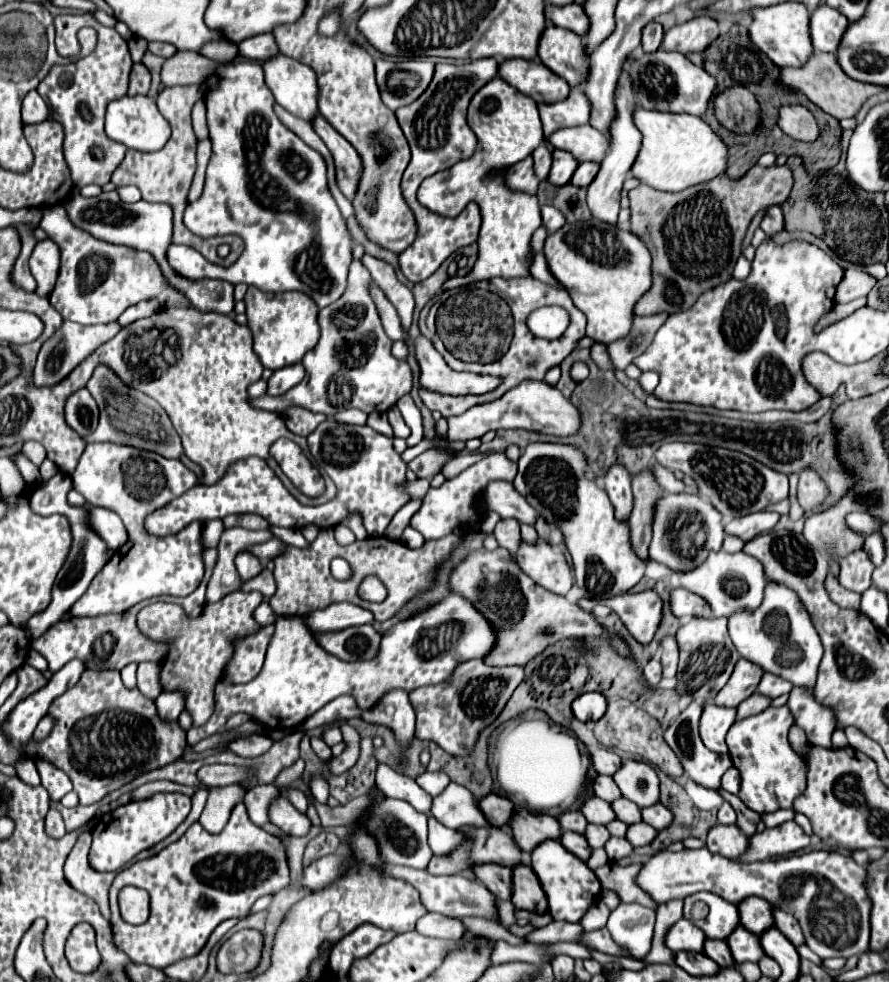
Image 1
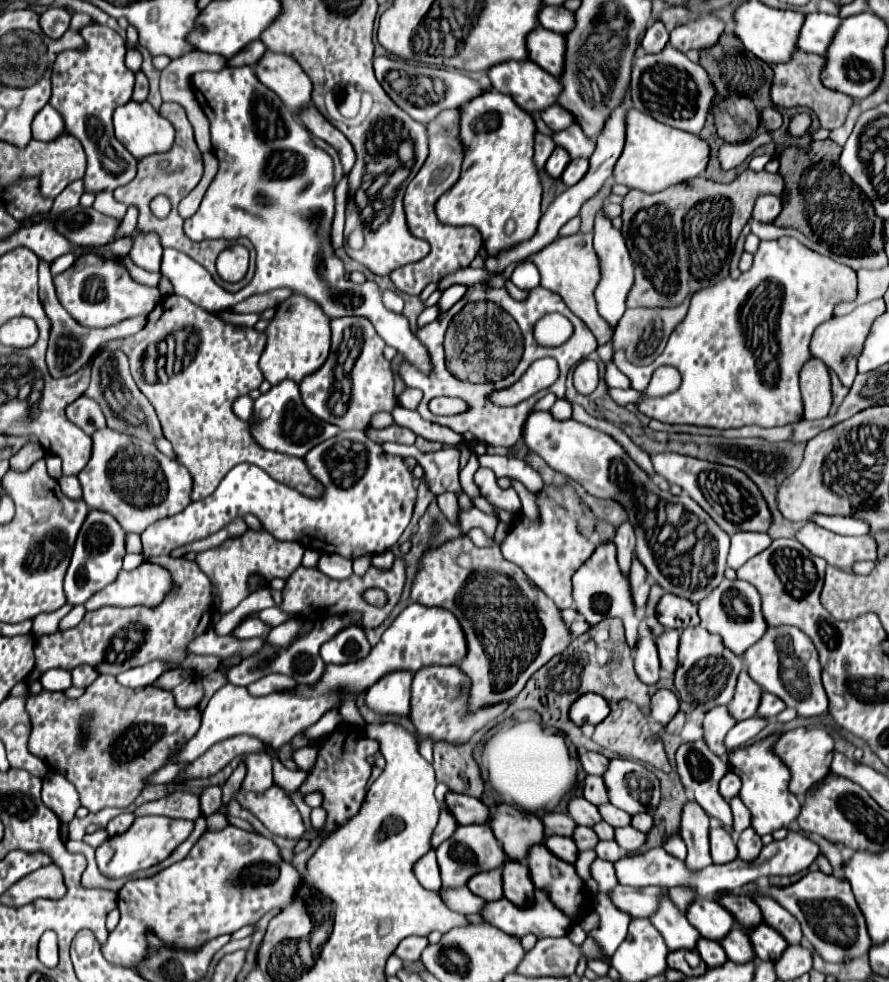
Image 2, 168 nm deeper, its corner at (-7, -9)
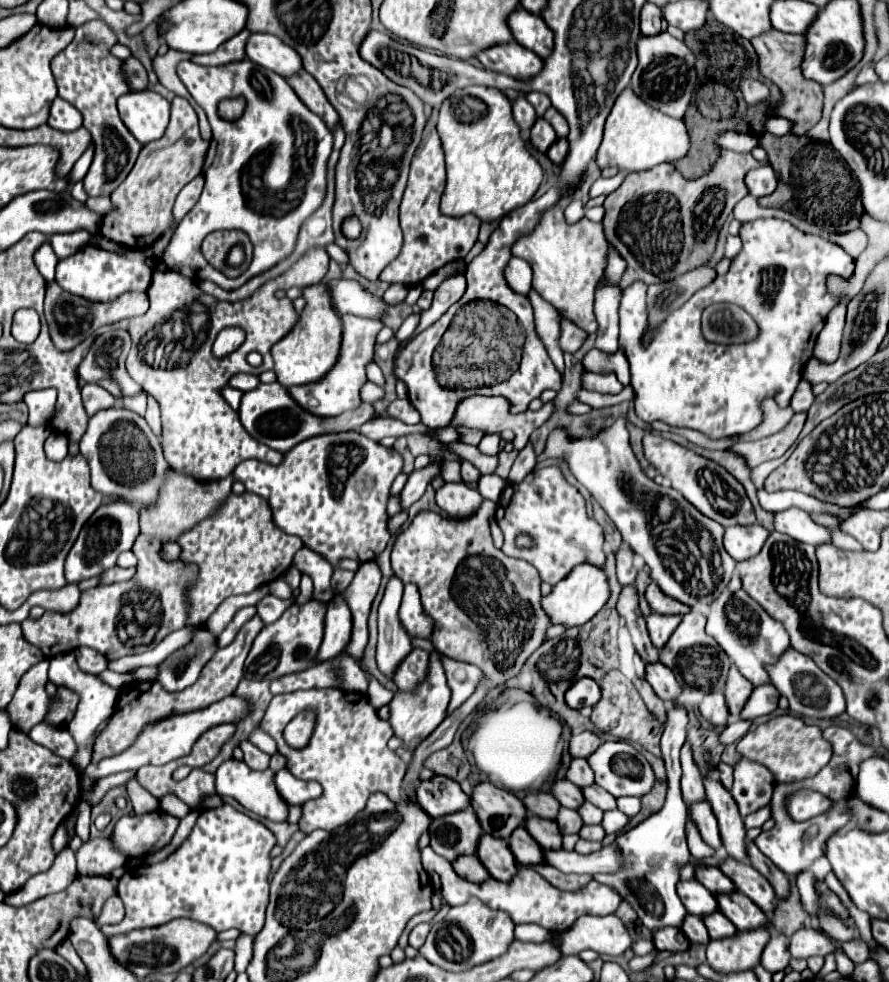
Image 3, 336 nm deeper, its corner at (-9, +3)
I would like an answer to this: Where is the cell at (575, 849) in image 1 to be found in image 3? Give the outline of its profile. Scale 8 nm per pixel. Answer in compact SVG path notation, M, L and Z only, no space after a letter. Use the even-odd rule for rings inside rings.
M526 817L524 821L526 831L532 835L532 839L542 847L542 849L556 849L562 847L560 843L560 833L554 821L550 819L540 819L540 817Z

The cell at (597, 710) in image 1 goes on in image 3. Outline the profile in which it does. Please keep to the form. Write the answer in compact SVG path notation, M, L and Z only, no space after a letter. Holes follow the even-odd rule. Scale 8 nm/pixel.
M578 679L568 691L566 691L566 703L572 709L580 709L582 705L596 705L600 699L600 687L594 679Z

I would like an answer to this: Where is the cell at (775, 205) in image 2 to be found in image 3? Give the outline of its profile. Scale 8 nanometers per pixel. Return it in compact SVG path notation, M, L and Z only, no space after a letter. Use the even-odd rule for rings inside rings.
M762 165L756 169L750 169L746 173L746 187L750 191L752 197L764 197L770 195L776 189L778 181L776 181L776 173L772 171L770 165Z

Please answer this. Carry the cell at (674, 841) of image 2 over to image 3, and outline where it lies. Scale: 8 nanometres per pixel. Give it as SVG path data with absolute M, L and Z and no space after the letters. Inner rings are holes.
M672 707L668 711L668 721L666 729L662 735L662 759L666 765L666 777L668 777L668 793L666 801L660 811L652 813L646 817L642 823L636 827L622 831L614 847L622 855L620 869L616 873L606 873L606 875L596 875L594 879L606 887L612 887L618 891L622 901L630 903L630 907L636 911L638 919L648 927L680 927L680 919L684 919L686 911L684 905L680 903L680 897L676 895L676 883L680 881L680 869L690 861L690 851L686 845L686 821L688 821L688 809L682 799L680 791L680 777L682 777L682 767L680 767L680 749L686 741L686 731L688 731L688 717L684 707Z

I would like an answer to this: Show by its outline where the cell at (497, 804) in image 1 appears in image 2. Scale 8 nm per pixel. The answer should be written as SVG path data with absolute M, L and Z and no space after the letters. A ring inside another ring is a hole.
M448 793L446 795L446 807L454 813L458 825L482 825L492 819L490 809L474 797L468 795L458 795L458 793Z

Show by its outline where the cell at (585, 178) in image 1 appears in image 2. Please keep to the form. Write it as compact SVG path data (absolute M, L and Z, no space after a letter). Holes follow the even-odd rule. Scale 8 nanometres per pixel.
M576 159L576 161L570 161L570 167L566 167L564 175L562 175L562 181L566 185L576 185L586 173L588 173L588 167L590 167L590 161L588 159Z

